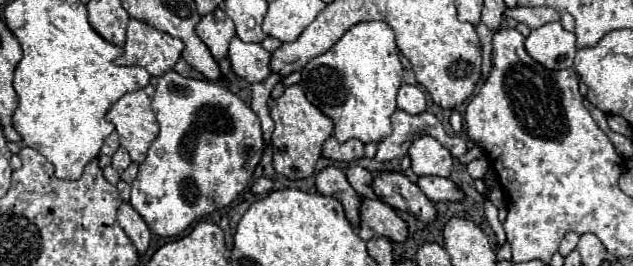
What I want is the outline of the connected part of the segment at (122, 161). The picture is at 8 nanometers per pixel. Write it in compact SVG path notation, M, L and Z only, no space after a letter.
M119 148L119 150L113 154L113 162L111 162L111 166L113 166L117 172L123 172L129 164L131 164L131 158L129 158L127 150L125 150L125 148Z

